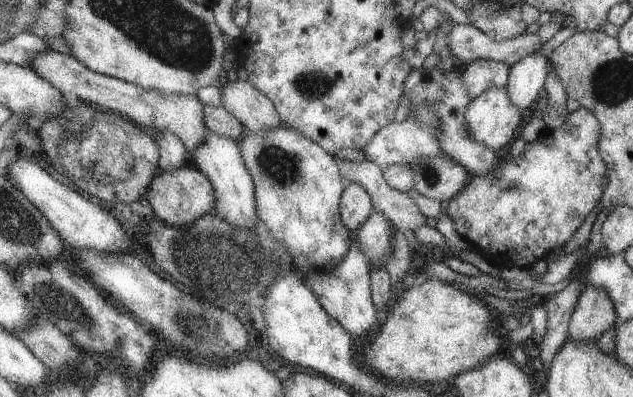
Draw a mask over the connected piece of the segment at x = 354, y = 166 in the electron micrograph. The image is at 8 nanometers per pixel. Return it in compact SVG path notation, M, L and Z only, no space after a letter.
M370 160L338 161L340 176L347 182L362 186L373 202L375 212L383 213L397 231L415 228L424 224L425 216L411 200L407 192L391 188L383 178L382 168Z

